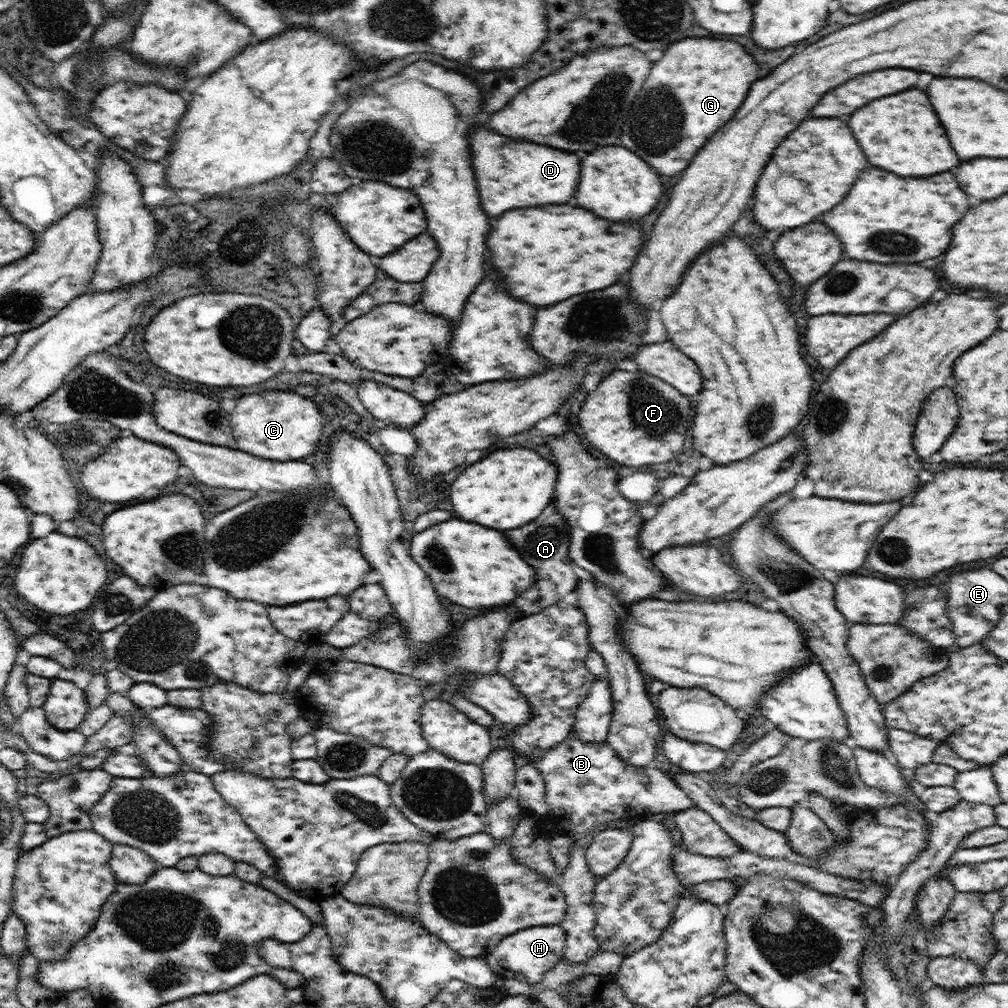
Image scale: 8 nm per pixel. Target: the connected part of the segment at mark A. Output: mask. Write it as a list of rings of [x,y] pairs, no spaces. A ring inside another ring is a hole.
[[[554,504],[546,506],[542,516],[532,520],[532,524],[526,524],[518,530],[508,530],[506,536],[514,542],[522,560],[526,560],[534,568],[534,574],[536,574],[534,586],[527,588],[520,598],[514,600],[514,604],[516,604],[516,608],[521,615],[538,614],[558,601],[574,602],[575,588],[580,578],[576,576],[570,565],[572,564],[569,557],[570,527],[564,518],[556,512]]]

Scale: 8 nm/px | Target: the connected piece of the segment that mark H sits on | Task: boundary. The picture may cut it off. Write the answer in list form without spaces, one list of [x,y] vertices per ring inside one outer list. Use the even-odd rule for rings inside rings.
[[[558,924],[525,928],[503,938],[485,958],[498,977],[515,978],[528,984],[537,984],[552,966],[556,966],[558,961],[564,959],[566,939],[565,930]]]

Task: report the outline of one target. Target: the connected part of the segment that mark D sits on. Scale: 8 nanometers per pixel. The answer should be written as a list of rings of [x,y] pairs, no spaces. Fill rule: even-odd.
[[[479,124],[470,136],[470,150],[482,208],[490,216],[500,216],[512,208],[564,204],[574,196],[574,178],[576,188],[580,182],[580,160],[574,154],[534,142],[506,140],[484,124]]]

